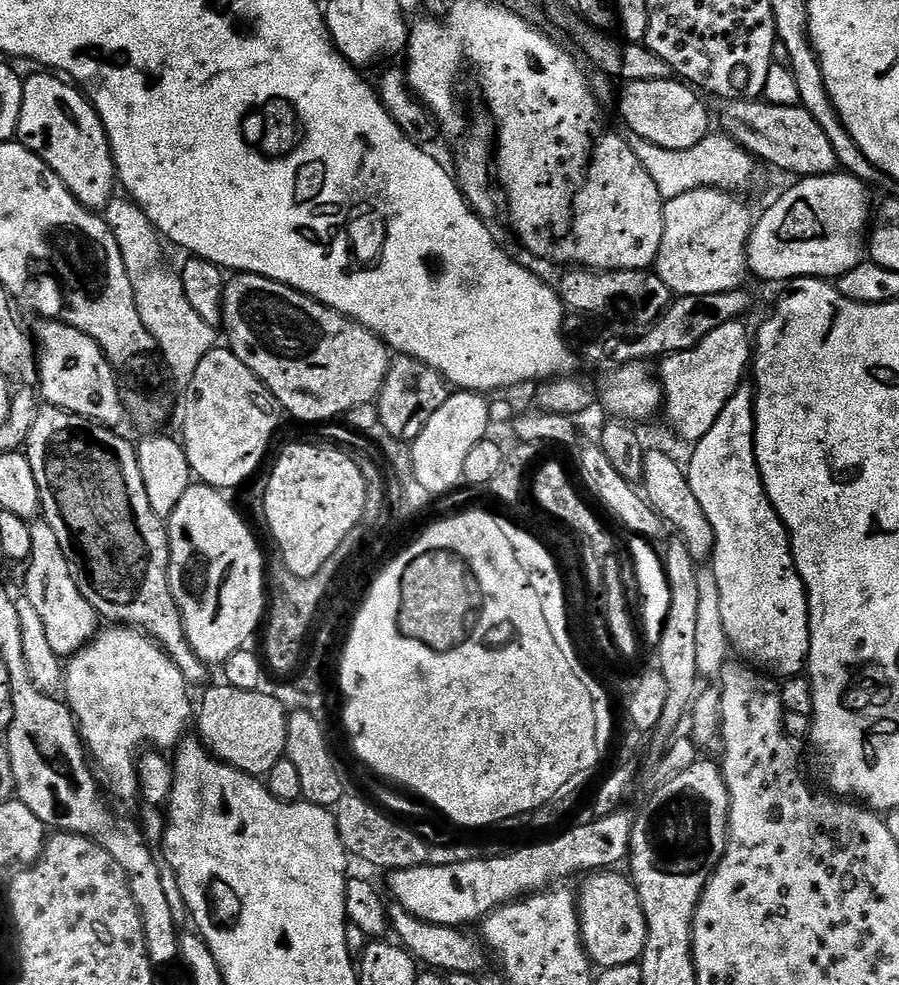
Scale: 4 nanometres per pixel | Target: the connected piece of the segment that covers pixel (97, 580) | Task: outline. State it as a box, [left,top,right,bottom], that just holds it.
[26,406,209,686]

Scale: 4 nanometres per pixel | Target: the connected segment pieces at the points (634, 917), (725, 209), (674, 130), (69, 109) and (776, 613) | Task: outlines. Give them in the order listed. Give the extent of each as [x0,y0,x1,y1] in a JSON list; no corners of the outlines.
[[579,870,646,969],[654,188,754,296],[620,78,706,150],[16,70,117,210],[686,382,808,677]]

